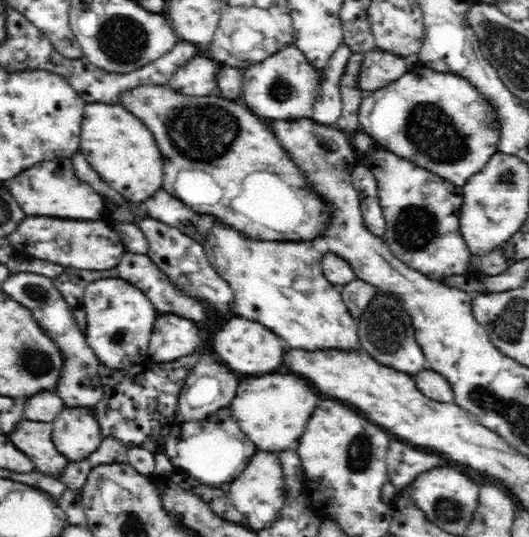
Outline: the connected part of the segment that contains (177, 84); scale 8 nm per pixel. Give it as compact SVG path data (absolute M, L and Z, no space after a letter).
M196 59L184 65L180 71L176 70L176 77L172 77L172 91L180 93L186 97L210 97L218 94L218 84L216 79L218 67L210 59Z

